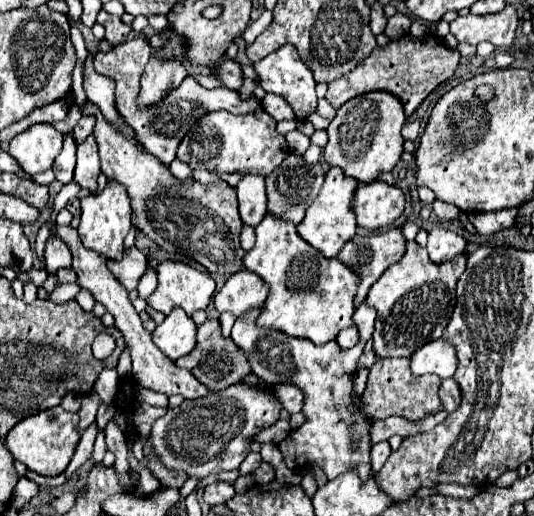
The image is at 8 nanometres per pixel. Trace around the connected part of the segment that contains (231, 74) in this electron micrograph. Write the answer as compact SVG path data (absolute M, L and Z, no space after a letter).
M226 58L226 60L220 64L220 68L216 70L216 74L222 78L222 82L224 82L226 88L240 90L242 84L244 84L244 74L242 74L240 64L234 62L234 60L230 60L230 58Z

